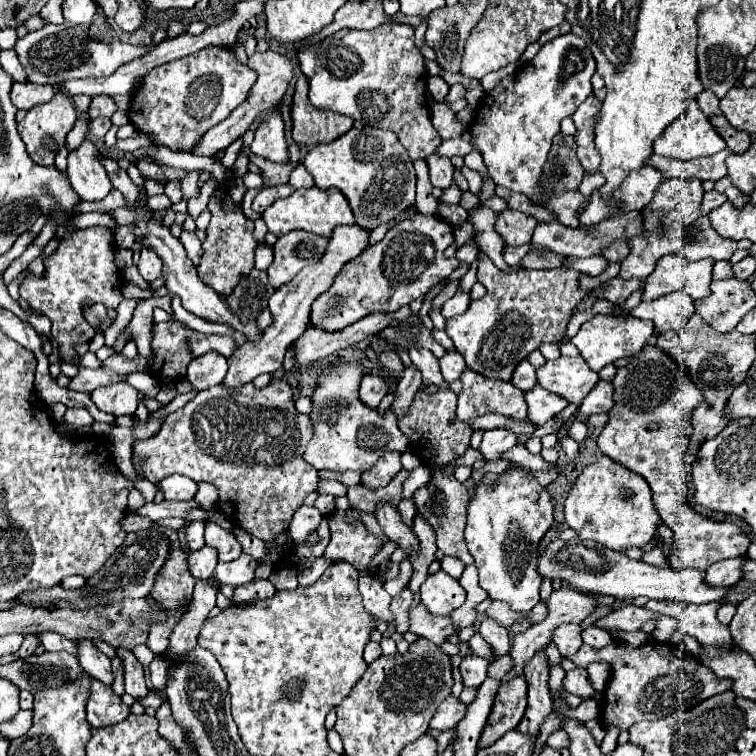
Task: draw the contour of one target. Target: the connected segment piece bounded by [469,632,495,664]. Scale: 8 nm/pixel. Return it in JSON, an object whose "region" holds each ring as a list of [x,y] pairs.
{"region":[[[475,632],[475,634],[473,634],[473,638],[469,640],[469,646],[471,646],[471,650],[475,652],[475,656],[485,658],[489,664],[493,664],[493,662],[495,662],[495,654],[491,652],[491,646],[483,640],[483,636],[479,636],[479,632]]]}

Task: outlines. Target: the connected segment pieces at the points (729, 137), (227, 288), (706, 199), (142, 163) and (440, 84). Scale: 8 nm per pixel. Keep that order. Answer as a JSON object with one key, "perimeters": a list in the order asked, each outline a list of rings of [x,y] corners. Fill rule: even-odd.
{"perimeters":[[[[709,116],[709,122],[713,124],[713,128],[717,130],[717,134],[727,142],[727,148],[735,154],[745,152],[751,146],[751,136],[747,132],[735,130],[725,116]]],[[[229,194],[225,196],[225,204],[221,204],[217,196],[213,196],[209,200],[209,210],[213,218],[207,228],[207,240],[203,242],[205,254],[201,258],[201,264],[197,266],[197,272],[203,284],[207,284],[223,296],[229,296],[235,284],[239,284],[239,280],[247,276],[247,272],[251,272],[251,268],[255,266],[255,248],[259,244],[253,236],[253,220],[249,220],[239,208],[233,206]]],[[[715,190],[705,192],[705,196],[703,196],[703,212],[709,214],[711,210],[719,208],[723,202],[727,202],[727,198],[723,198],[719,192],[715,192]]],[[[139,160],[139,162],[135,162],[137,164],[137,168],[139,172],[141,172],[141,176],[143,176],[143,180],[155,180],[155,182],[159,182],[159,184],[167,184],[167,178],[165,178],[165,174],[163,174],[163,170],[161,170],[161,166],[159,164],[155,164],[155,162],[151,162],[151,160]]],[[[431,76],[427,78],[427,90],[431,92],[433,100],[439,102],[439,104],[445,104],[445,98],[447,98],[447,90],[449,90],[449,84],[443,80],[443,78],[437,78],[437,76]]]]}

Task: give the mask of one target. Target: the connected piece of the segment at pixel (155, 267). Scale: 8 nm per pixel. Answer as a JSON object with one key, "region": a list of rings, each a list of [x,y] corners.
{"region":[[[141,250],[141,258],[137,262],[137,268],[139,268],[139,274],[147,282],[153,282],[153,280],[157,280],[161,276],[161,258],[155,252]]]}

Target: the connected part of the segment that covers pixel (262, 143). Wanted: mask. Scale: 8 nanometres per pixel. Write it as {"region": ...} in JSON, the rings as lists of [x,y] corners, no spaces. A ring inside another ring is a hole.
{"region":[[[277,108],[273,112],[269,112],[269,118],[257,128],[255,140],[251,144],[251,154],[261,156],[269,162],[277,162],[277,164],[289,162],[283,120],[281,120]]]}

